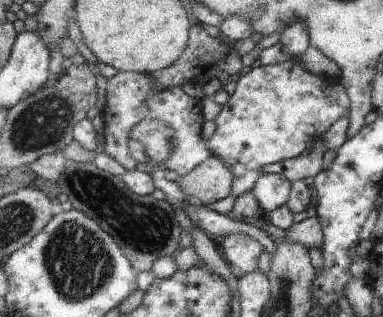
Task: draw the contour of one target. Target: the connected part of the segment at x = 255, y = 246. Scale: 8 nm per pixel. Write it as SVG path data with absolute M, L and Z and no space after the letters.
M235 232L221 237L219 250L233 266L246 274L255 272L259 267L259 257L263 255L263 245L247 232Z

